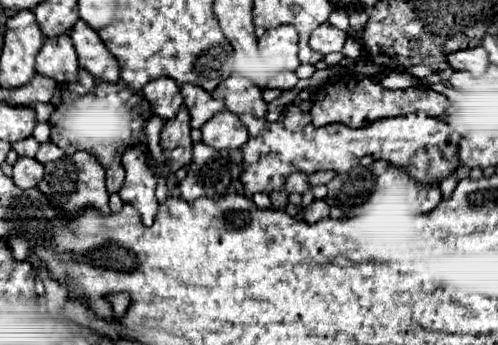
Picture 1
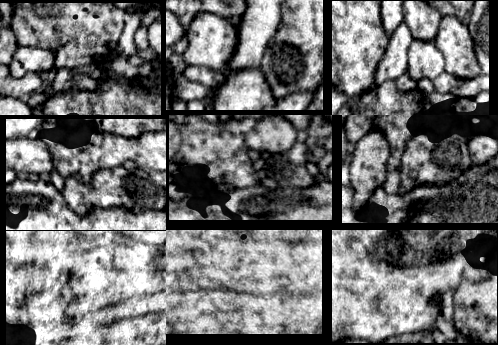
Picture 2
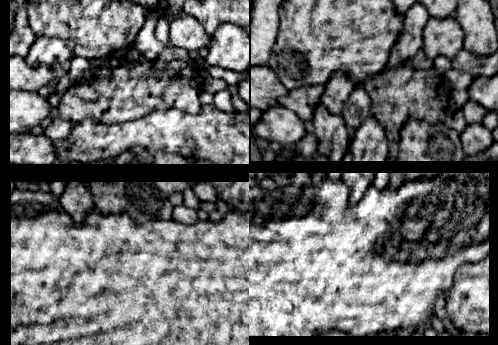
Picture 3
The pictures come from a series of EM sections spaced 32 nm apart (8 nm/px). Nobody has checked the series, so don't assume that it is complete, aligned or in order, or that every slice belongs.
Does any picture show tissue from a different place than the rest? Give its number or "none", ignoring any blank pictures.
none

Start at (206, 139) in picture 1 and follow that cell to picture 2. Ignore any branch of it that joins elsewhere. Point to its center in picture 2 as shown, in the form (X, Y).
(274, 135)

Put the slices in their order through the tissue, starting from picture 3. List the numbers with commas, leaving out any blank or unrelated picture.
3, 2, 1

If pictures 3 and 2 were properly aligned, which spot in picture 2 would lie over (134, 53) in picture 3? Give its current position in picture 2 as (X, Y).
(114, 60)

